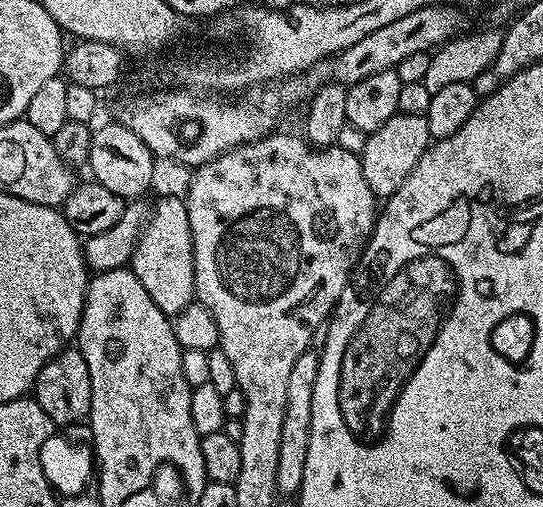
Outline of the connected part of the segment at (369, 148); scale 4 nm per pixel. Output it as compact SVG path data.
M393 114L388 121L380 124L380 128L367 134L360 157L364 168L364 180L368 180L368 188L372 188L375 199L389 200L393 198L396 188L400 188L400 184L404 184L404 180L408 180L408 176L414 173L415 168L419 166L420 156L424 156L424 152L431 145L432 137L425 114Z

